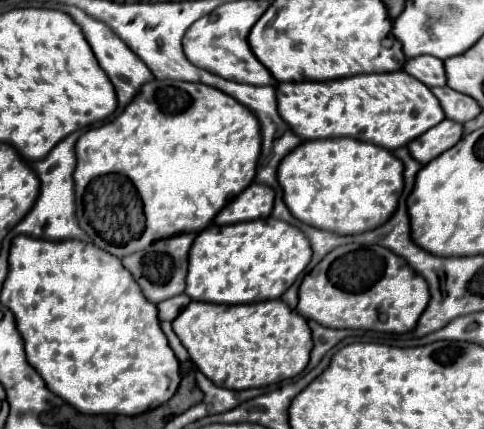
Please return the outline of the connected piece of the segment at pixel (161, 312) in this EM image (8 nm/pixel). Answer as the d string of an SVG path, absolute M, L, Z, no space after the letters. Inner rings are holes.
M178 294L174 298L168 298L158 304L158 318L172 322L180 314L180 310L186 308L190 302L192 302L192 298L188 294Z

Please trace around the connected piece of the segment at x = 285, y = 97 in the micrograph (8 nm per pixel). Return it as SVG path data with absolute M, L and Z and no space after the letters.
M404 70L326 82L280 82L276 98L280 116L302 140L352 136L386 150L396 150L444 120L438 98L428 86L404 74Z

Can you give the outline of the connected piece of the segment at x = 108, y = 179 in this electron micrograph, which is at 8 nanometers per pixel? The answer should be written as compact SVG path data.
M152 80L148 84L142 86L142 92L136 94L136 98L124 108L124 112L120 116L116 116L114 120L98 126L98 128L90 128L86 130L78 142L76 142L76 156L78 156L78 166L74 172L74 184L76 184L76 216L80 222L80 228L90 236L90 240L106 250L112 256L122 258L124 254L142 250L144 246L152 244L154 240L162 238L162 236L174 236L180 232L196 232L206 228L216 212L228 202L232 200L232 196L240 194L254 178L256 174L256 158L260 158L260 124L256 122L256 116L252 116L252 112L244 106L240 106L240 102L232 100L228 94L204 86L204 84L188 84L188 82L176 82L176 80Z

